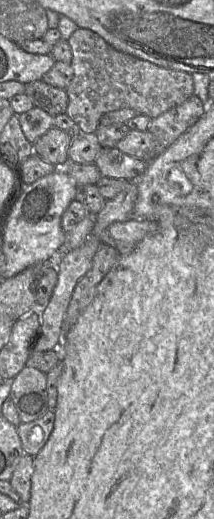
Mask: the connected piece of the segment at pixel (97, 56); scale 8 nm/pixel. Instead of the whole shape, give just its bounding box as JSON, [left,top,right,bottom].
[65,28,193,136]

